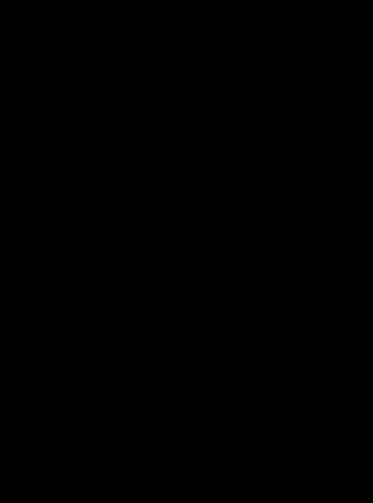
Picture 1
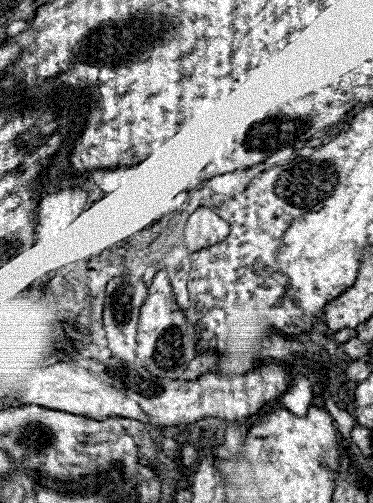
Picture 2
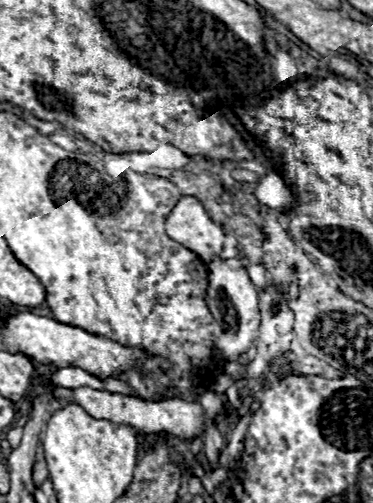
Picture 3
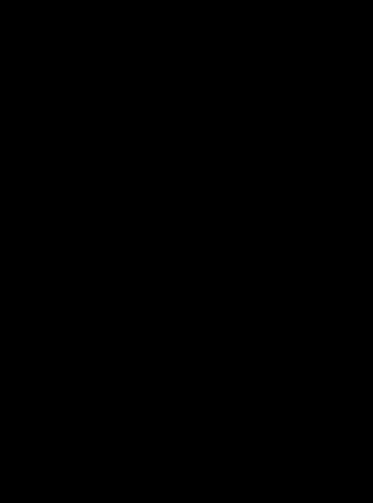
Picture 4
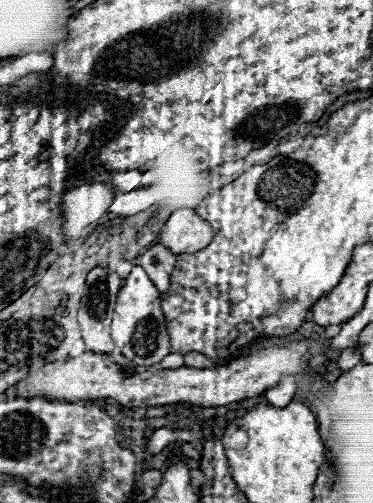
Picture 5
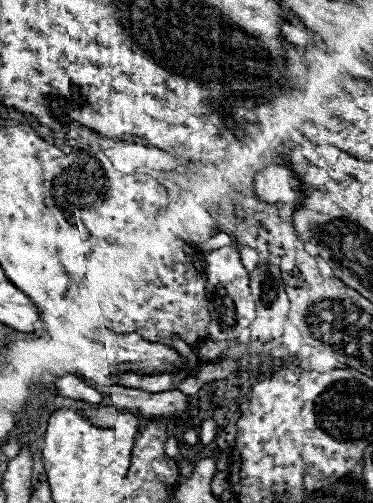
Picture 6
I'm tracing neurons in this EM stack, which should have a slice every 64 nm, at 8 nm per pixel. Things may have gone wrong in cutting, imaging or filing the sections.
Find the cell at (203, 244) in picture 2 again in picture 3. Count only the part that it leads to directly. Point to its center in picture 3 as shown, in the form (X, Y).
(187, 225)

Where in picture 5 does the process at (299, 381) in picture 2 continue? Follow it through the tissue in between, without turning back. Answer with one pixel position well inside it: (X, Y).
(279, 395)

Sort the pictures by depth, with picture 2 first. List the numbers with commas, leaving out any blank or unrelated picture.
2, 5, 6, 3

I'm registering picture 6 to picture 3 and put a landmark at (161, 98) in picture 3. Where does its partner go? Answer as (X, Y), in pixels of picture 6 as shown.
(164, 87)

